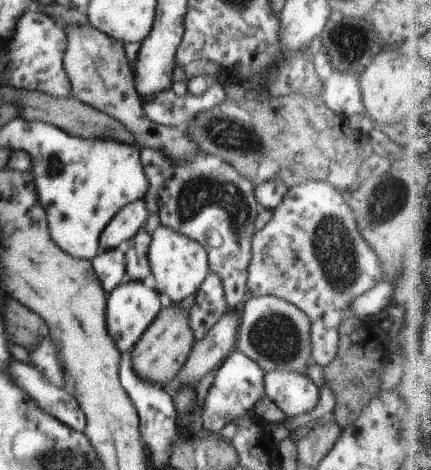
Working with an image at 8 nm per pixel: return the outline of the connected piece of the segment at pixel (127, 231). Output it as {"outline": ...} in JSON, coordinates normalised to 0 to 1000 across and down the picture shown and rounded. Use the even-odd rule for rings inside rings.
{"outline":[[[332,426],[297,432],[283,440],[232,500],[230,526],[234,534],[258,534],[283,528],[320,489],[334,485],[348,460]]]}

